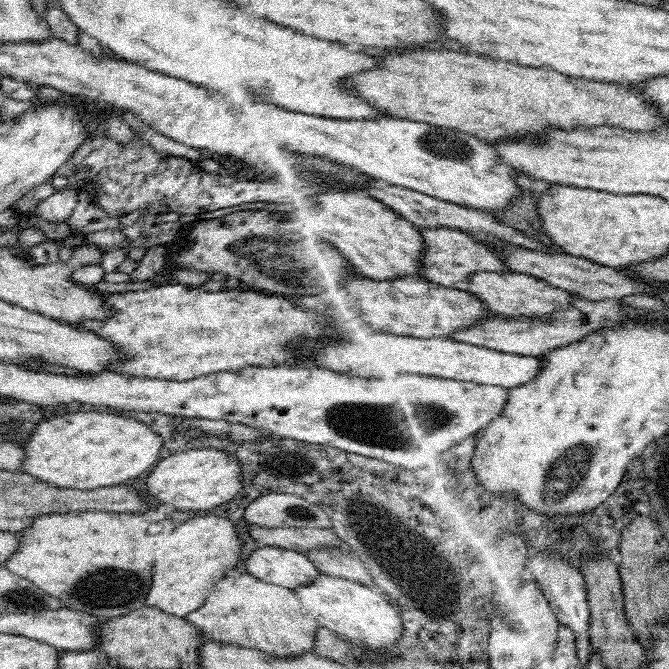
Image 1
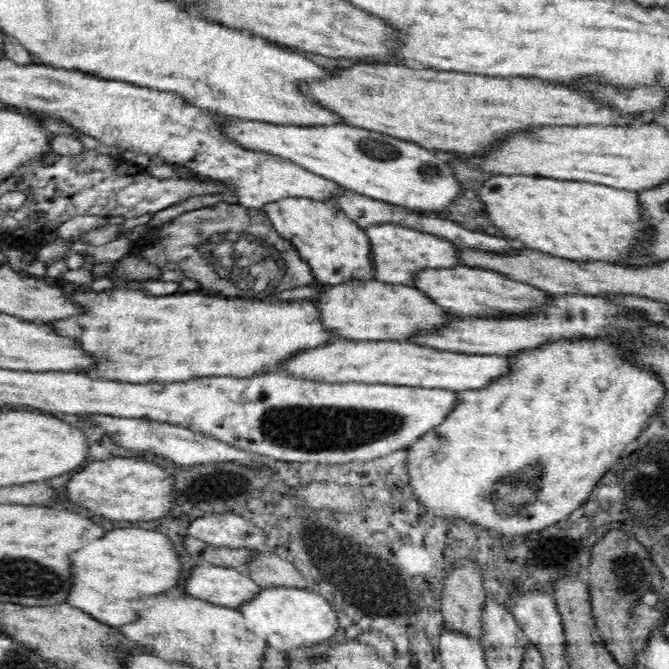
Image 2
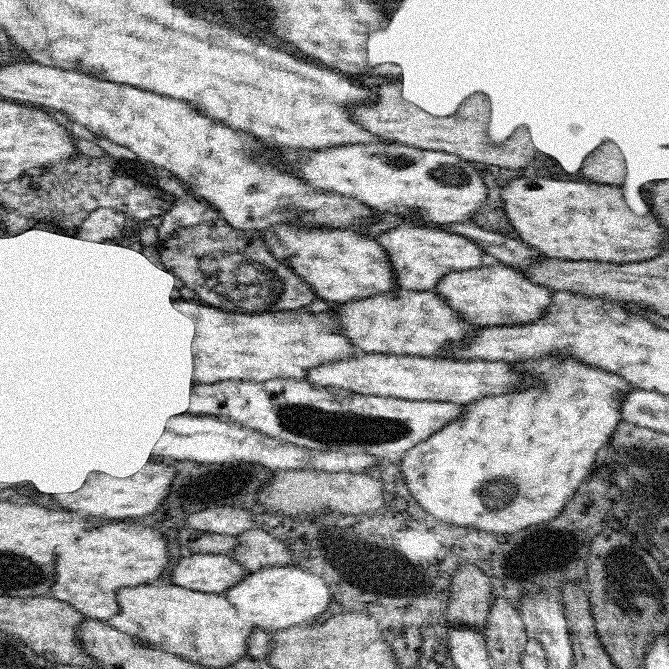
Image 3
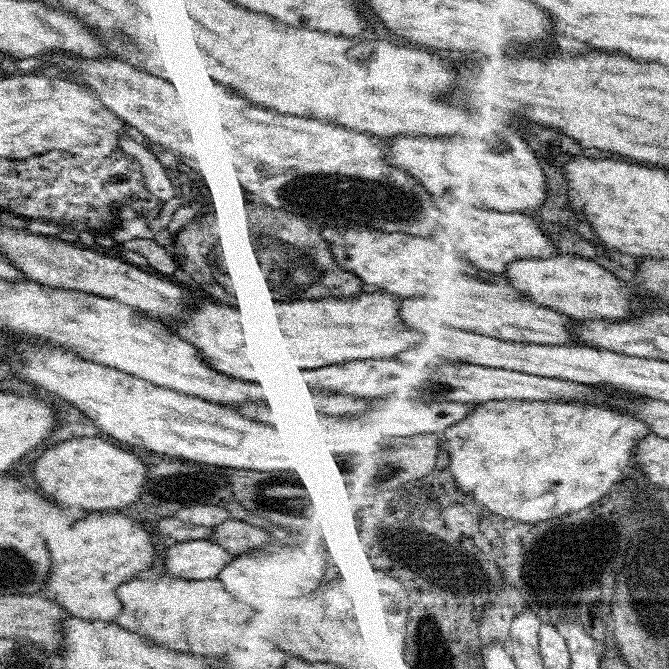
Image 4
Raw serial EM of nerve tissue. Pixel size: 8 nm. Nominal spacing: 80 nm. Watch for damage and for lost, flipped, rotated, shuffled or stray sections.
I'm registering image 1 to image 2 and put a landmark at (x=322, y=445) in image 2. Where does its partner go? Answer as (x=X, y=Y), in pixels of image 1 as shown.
(x=387, y=441)

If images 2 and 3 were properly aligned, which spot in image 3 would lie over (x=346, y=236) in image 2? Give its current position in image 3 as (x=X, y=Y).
(x=349, y=250)

